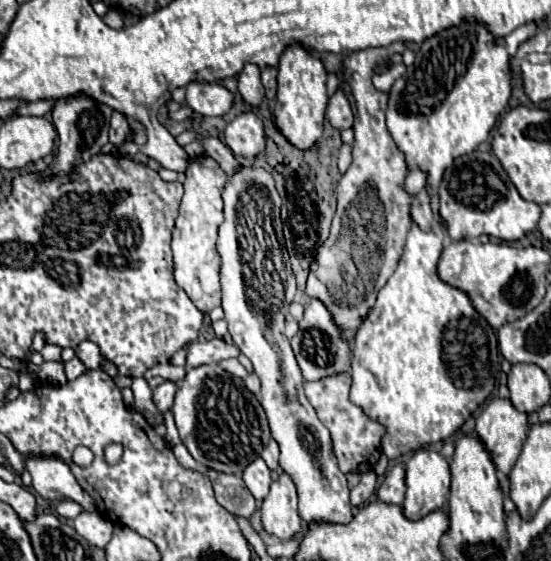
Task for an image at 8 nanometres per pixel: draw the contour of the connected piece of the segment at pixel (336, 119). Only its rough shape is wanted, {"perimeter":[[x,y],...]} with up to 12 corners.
{"perimeter":[[340,87],[328,101],[326,117],[336,129],[354,121],[352,107]]}

